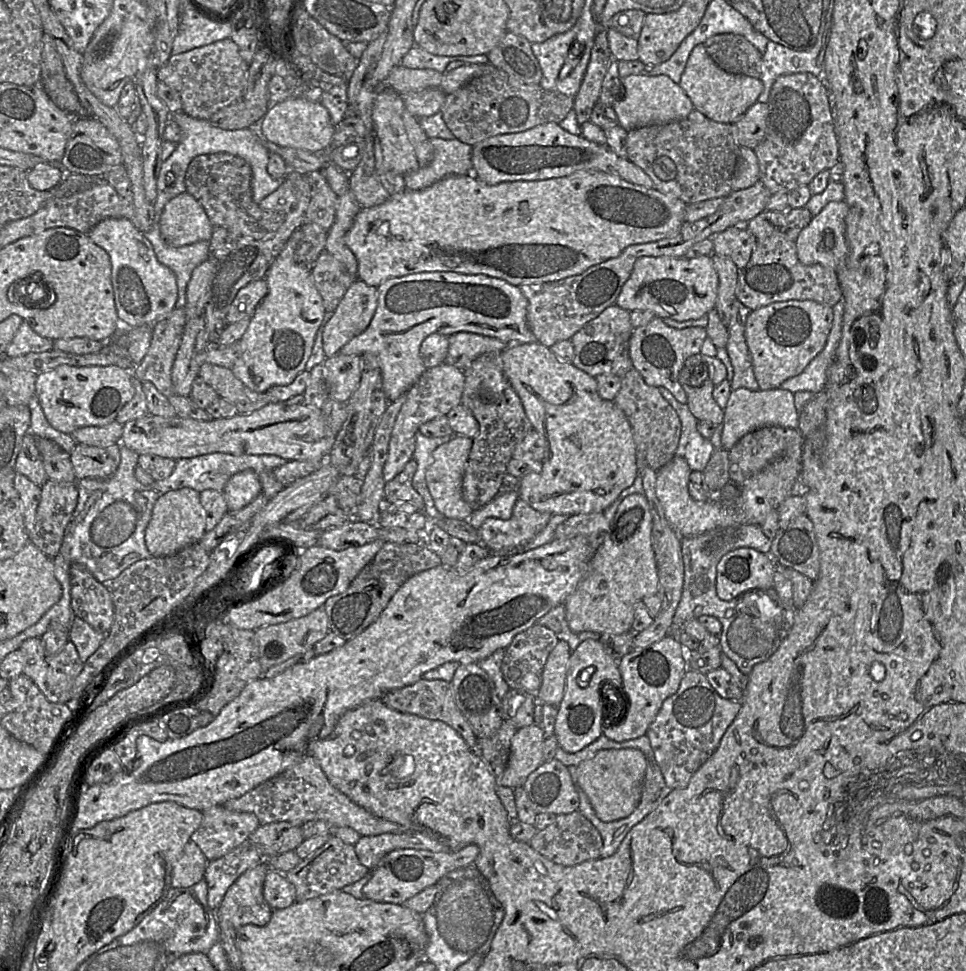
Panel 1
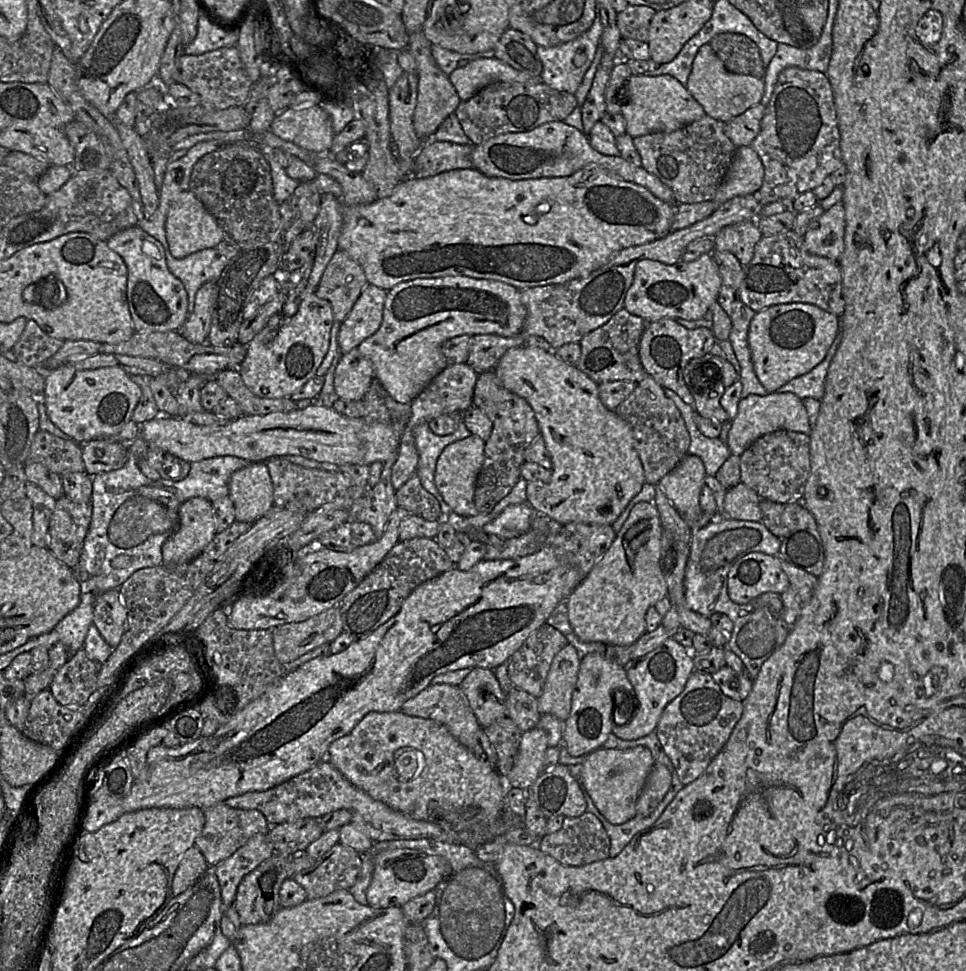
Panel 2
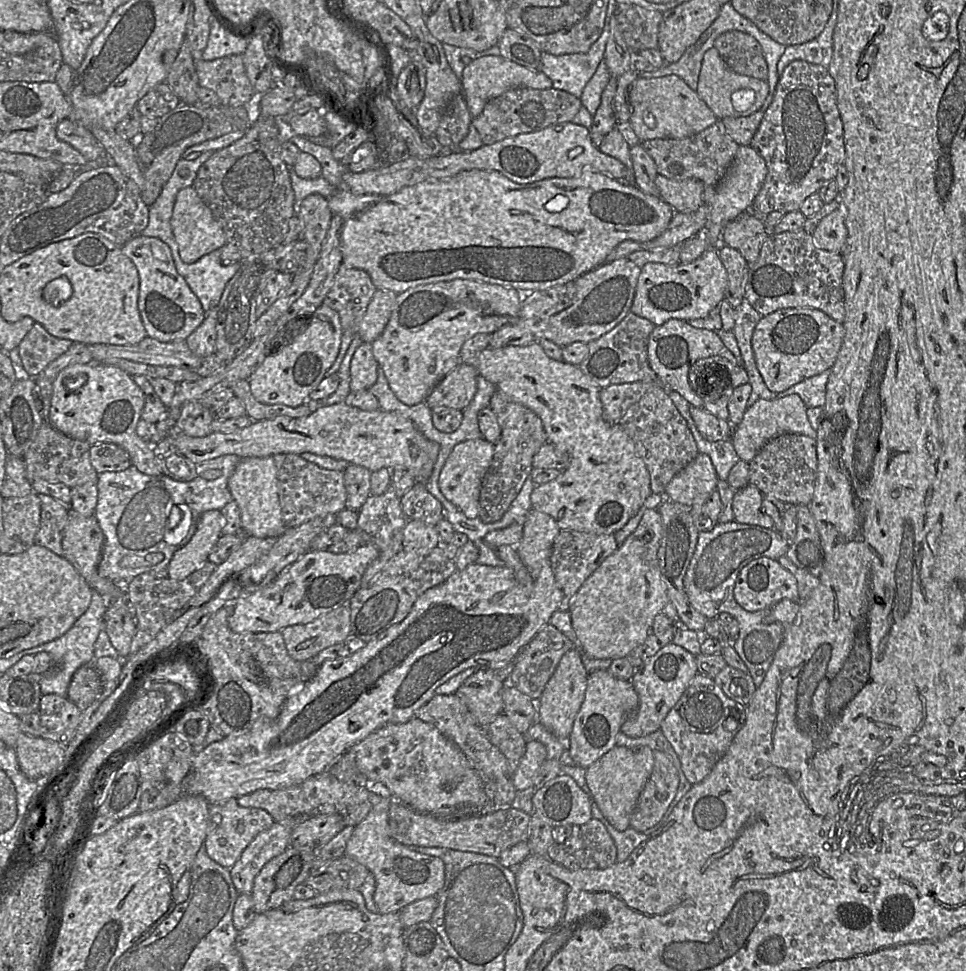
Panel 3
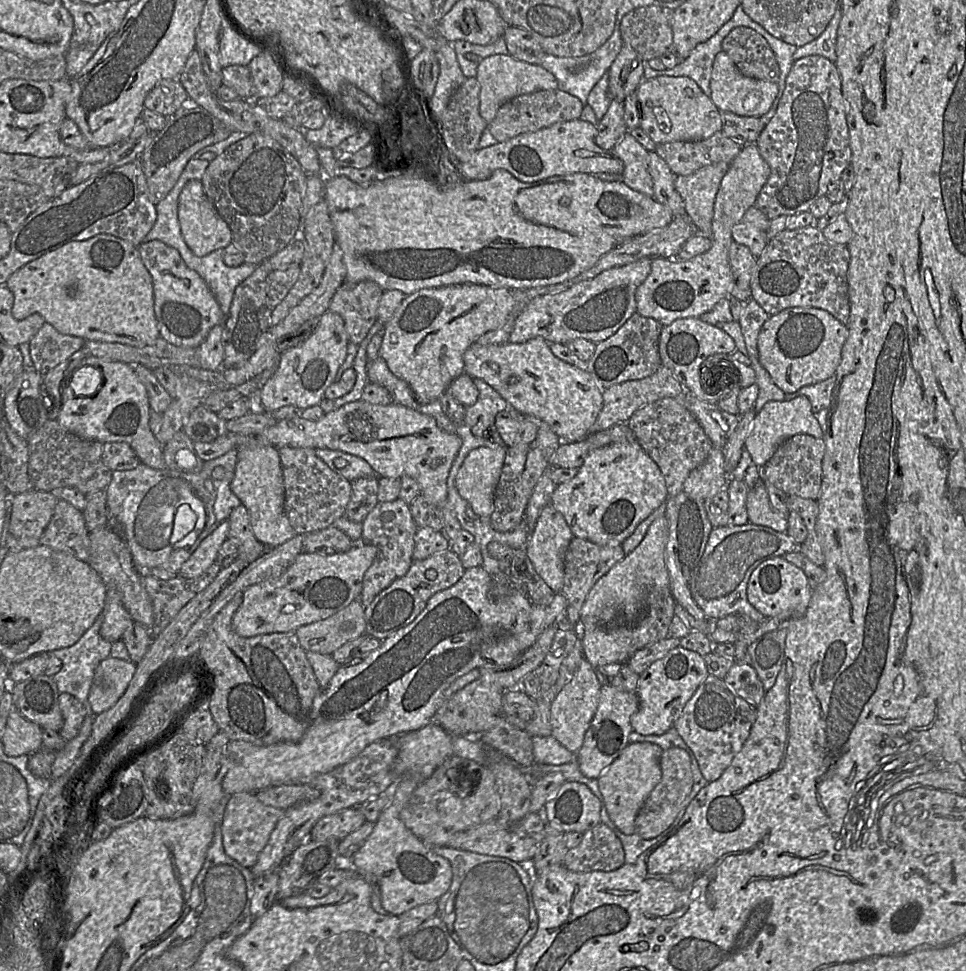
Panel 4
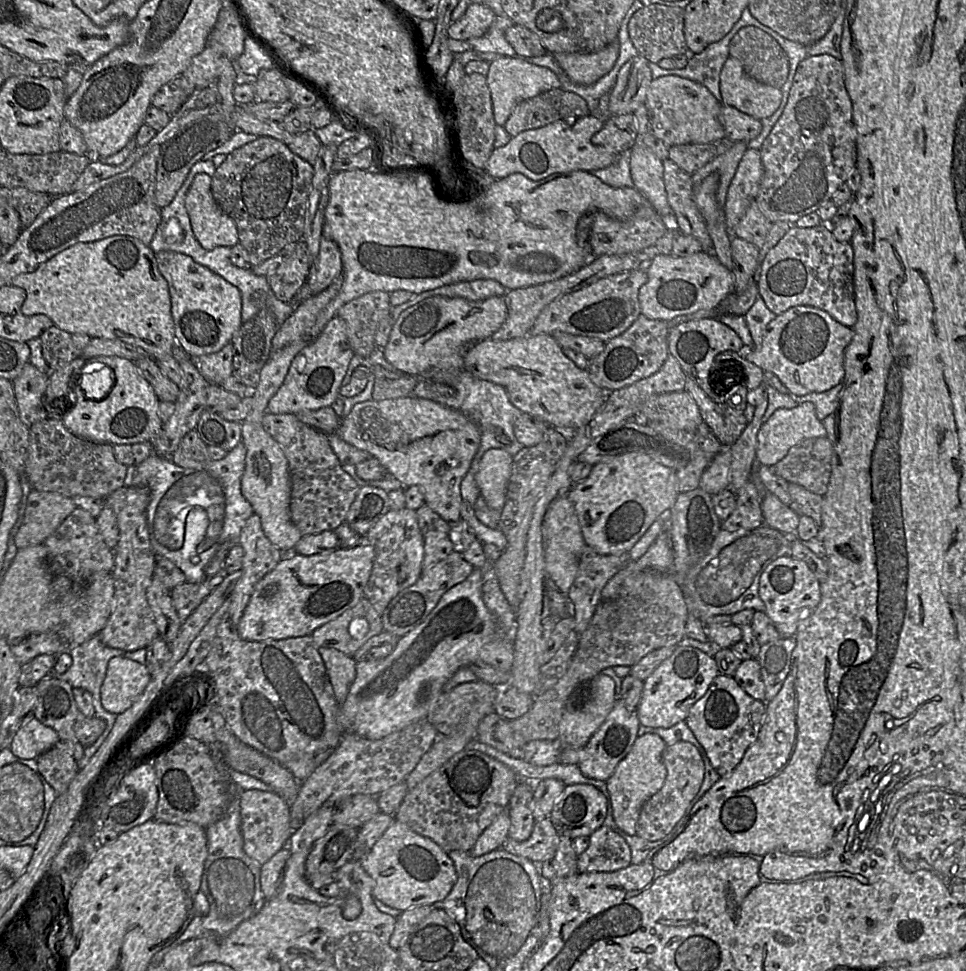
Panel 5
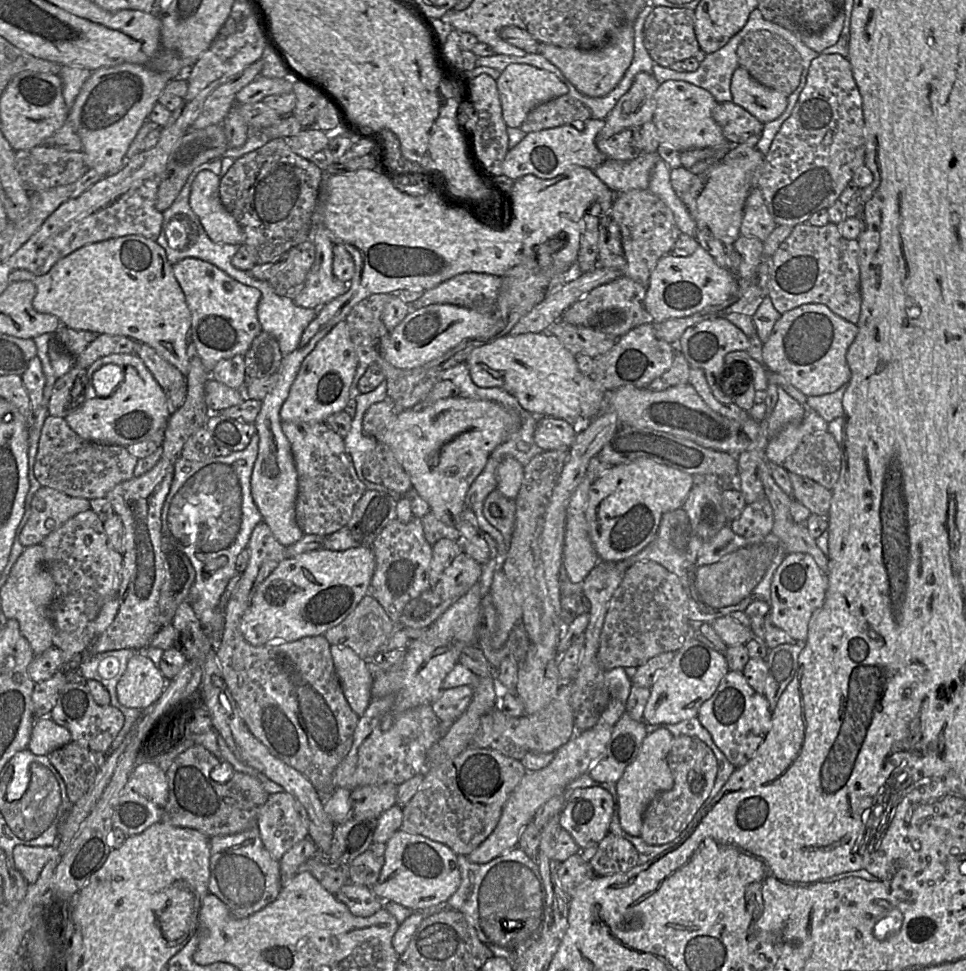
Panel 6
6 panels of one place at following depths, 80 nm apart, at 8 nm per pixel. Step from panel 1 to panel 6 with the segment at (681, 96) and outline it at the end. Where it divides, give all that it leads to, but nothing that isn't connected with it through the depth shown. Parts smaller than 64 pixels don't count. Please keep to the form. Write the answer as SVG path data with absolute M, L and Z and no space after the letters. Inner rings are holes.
M667 80L659 84L654 98L656 107L653 122L658 130L660 142L679 152L689 149L719 146L727 140L714 119L717 101L713 95L698 86L682 80Z

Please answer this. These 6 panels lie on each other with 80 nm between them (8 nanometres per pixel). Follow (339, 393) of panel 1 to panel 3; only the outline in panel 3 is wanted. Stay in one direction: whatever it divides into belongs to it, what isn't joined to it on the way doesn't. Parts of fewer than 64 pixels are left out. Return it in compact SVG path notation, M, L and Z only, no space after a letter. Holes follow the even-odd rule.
M371 342L363 343L355 350L349 369L350 392L368 390L375 383L379 366L373 356Z

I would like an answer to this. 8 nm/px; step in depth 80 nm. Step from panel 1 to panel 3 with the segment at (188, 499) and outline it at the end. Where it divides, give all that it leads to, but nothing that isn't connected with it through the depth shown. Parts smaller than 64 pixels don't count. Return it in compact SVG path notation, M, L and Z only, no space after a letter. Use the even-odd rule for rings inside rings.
M219 510L199 515L188 541L173 554L167 572L170 579L183 580L208 561L208 555L222 535L225 518Z

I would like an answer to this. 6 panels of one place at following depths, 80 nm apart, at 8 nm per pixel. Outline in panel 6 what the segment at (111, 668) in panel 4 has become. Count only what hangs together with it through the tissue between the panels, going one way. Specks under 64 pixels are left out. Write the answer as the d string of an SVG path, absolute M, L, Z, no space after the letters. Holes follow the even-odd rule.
M139 652L129 659L116 685L116 697L123 707L145 709L161 697L169 680L151 658Z

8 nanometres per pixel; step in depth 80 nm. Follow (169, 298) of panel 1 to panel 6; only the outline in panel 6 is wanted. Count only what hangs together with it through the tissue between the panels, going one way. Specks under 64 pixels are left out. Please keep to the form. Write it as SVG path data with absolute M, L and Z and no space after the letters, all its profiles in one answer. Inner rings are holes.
M185 258L173 264L174 276L181 287L191 315L190 343L208 374L221 360L243 356L262 331L257 317L261 292L246 286L203 260Z

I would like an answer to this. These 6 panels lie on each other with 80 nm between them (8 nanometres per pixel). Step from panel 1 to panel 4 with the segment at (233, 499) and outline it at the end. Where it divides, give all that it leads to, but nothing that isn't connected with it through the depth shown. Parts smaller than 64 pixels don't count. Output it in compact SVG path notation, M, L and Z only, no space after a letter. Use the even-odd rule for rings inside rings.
M271 445L241 446L231 489L248 510L255 537L267 548L277 547L296 535L284 509L284 481L277 448Z

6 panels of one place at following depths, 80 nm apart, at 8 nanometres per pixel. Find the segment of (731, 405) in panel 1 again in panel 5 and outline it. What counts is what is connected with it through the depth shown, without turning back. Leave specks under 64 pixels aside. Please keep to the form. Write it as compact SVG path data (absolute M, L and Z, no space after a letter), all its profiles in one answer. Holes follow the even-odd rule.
M803 402L790 409L780 408L762 424L758 432L756 457L762 466L773 466L782 460L793 446L804 439L816 437L827 437L827 431L818 419L812 402Z

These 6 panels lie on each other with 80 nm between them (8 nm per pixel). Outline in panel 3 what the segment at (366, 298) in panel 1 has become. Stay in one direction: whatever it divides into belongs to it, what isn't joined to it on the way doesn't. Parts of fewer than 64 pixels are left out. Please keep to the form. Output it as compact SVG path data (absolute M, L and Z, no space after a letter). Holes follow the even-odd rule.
M391 290L375 291L355 335L363 343L372 342L381 335L391 315L396 296Z

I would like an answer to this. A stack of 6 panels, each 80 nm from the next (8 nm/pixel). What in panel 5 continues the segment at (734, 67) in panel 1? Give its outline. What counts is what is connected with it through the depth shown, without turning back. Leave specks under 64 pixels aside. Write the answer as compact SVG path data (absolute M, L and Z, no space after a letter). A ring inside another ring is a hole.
M746 26L729 43L729 53L753 79L781 89L790 71L789 58L780 44L763 30Z

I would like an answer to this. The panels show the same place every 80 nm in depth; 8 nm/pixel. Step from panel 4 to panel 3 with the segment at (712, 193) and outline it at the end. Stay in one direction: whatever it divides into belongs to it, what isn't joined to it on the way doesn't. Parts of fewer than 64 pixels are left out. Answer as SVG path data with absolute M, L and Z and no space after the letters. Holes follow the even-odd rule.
M658 174L655 184L659 197L675 212L693 212L705 204L704 183L698 179L676 181Z

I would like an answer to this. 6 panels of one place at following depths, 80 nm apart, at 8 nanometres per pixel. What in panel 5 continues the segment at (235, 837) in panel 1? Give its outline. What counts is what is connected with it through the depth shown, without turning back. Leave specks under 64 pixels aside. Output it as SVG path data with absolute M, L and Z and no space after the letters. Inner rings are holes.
M255 789L241 790L236 801L241 815L244 851L262 865L285 848L294 833L291 827L290 803L276 792Z

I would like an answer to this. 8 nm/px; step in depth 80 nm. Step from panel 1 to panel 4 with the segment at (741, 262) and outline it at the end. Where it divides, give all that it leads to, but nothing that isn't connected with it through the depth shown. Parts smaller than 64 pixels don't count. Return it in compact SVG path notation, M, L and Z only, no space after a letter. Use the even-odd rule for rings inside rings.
M755 205L732 227L732 239L747 246L758 259L768 243L770 220Z

